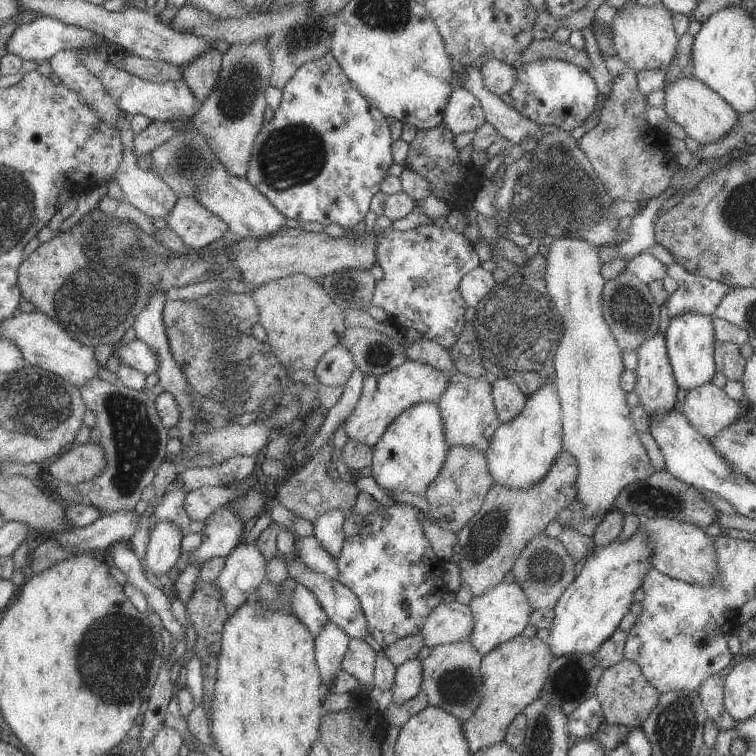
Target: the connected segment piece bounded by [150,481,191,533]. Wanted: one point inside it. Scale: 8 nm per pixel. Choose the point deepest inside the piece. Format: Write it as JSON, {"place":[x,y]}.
{"place":[170,507]}

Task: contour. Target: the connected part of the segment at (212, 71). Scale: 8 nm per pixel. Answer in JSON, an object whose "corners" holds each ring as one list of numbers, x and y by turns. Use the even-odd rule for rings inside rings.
{"corners":[[212,45,182,67,183,82,199,104,205,104,221,66,222,54]]}

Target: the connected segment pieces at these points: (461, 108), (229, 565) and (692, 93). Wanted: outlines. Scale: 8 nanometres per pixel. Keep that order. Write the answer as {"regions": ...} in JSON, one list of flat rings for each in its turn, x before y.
{"regions":[[[463,87,453,88,449,95,442,120,454,136,474,132,483,123,484,112,480,102]],[[239,543,229,551,220,574,213,581,229,612,243,604,263,584,266,563,254,543]],[[682,76,664,87,662,109,668,120,679,124,691,145,715,142,729,130,736,128,738,114,716,92,693,76]]]}

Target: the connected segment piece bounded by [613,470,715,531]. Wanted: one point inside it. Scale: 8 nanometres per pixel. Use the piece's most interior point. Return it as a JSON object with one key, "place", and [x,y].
{"place":[659,494]}

